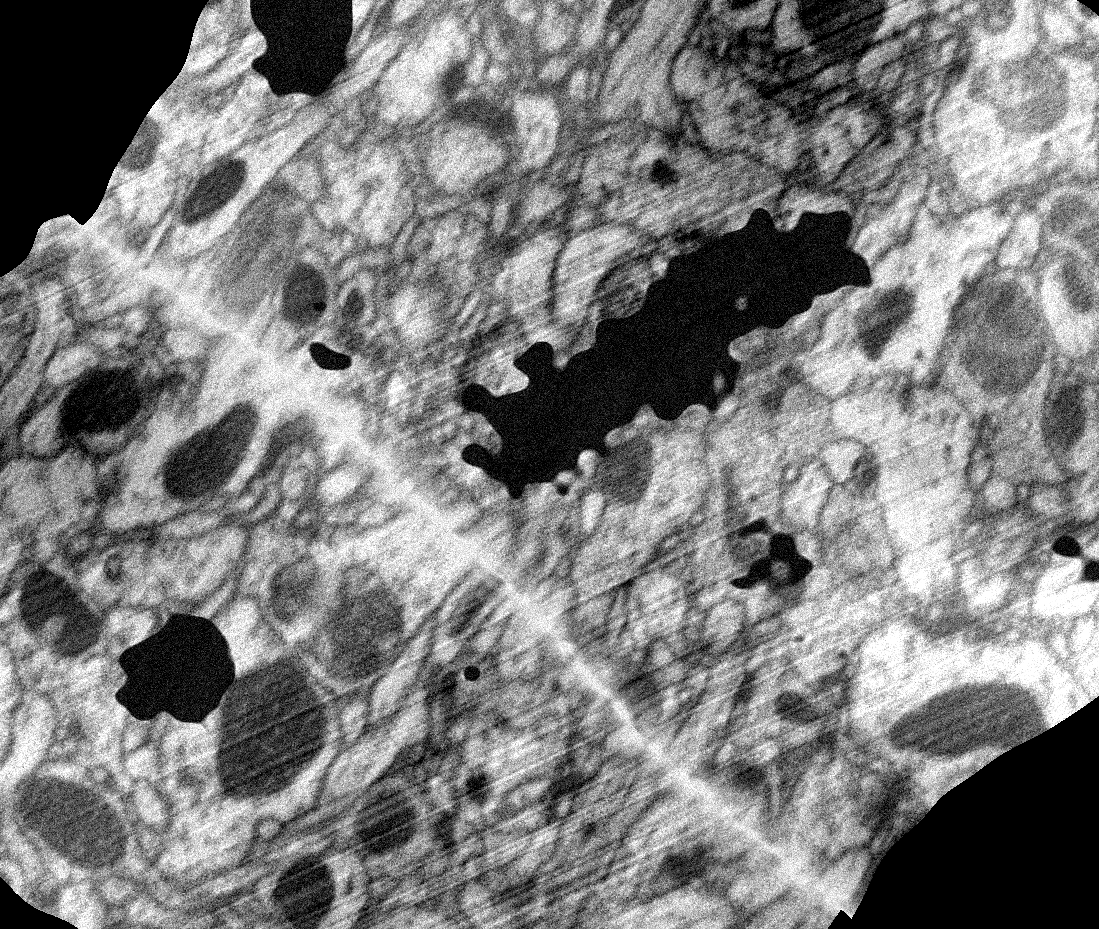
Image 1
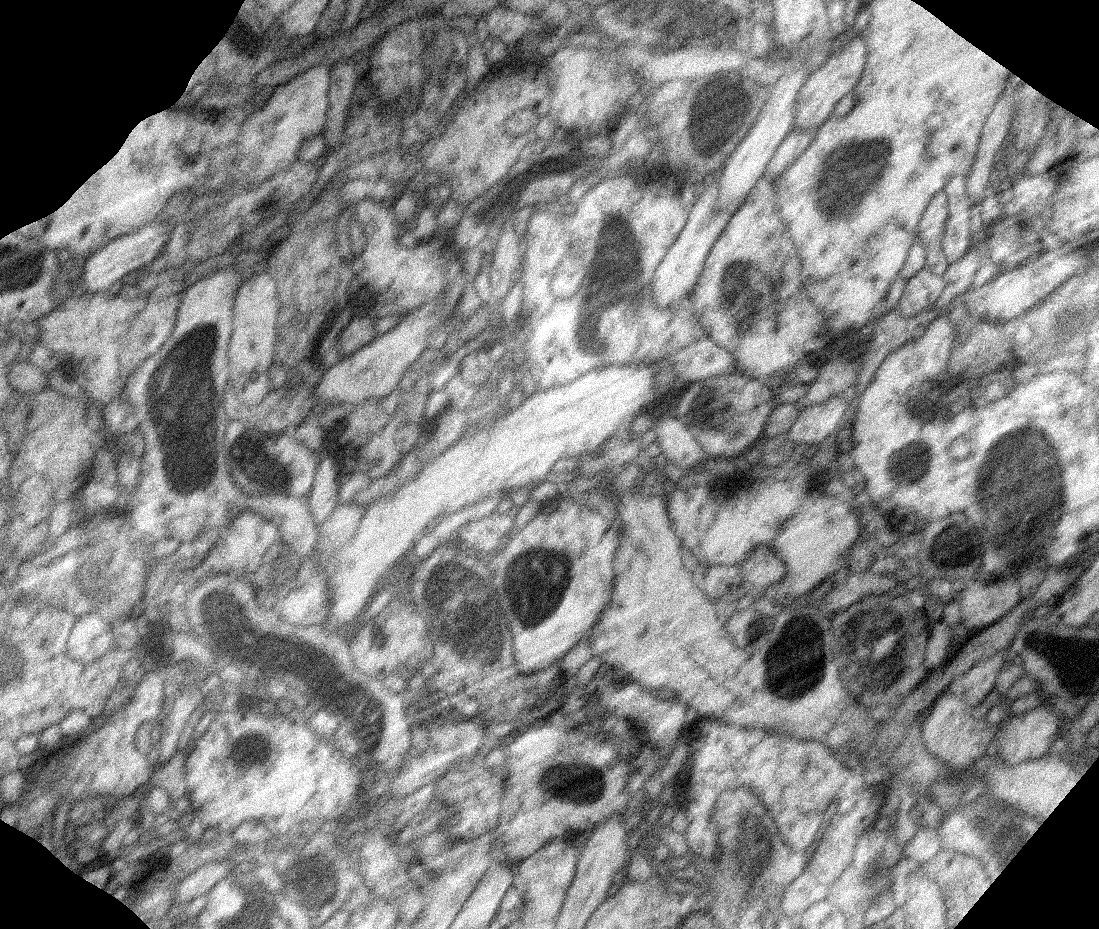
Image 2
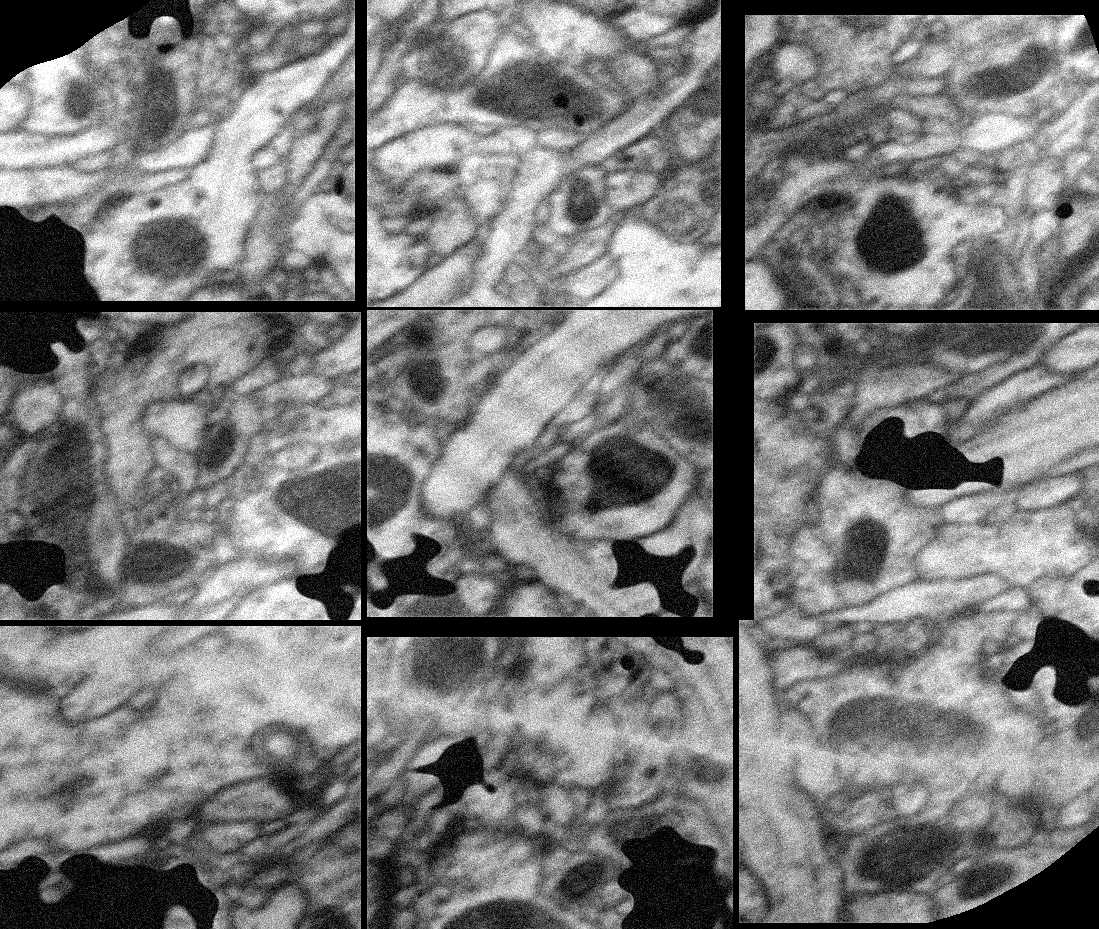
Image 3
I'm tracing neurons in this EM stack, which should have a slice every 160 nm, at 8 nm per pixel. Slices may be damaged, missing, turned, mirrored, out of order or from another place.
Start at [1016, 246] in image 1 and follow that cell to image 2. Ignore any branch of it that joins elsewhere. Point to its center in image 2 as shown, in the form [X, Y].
[90, 638]

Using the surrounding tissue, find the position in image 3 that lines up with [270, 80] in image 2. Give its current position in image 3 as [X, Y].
[199, 109]

